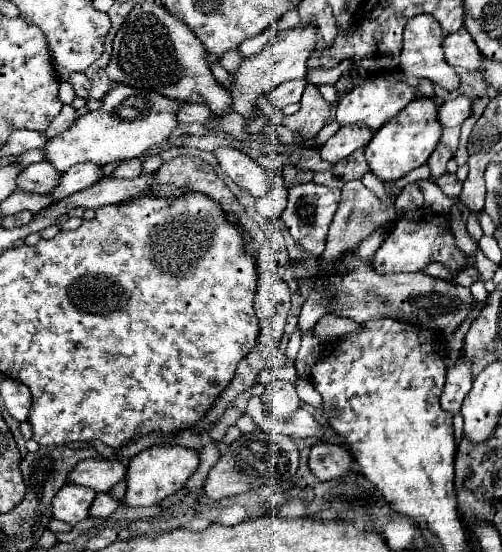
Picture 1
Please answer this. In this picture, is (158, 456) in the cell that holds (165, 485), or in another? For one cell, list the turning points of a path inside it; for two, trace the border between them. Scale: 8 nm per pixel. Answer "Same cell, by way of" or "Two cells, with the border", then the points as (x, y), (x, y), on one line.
Same cell, by way of (161, 471)

